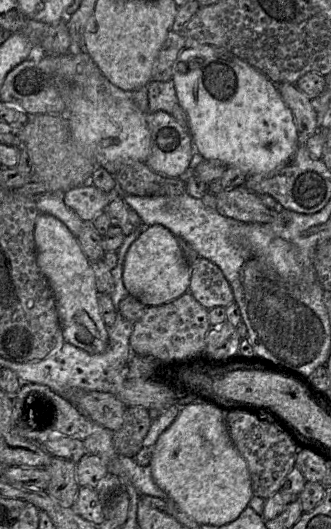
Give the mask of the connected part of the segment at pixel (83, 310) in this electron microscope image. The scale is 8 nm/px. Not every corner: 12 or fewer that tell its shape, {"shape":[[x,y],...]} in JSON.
{"shape":[[56,217],[35,222],[37,264],[64,341],[104,352],[92,264]]}

